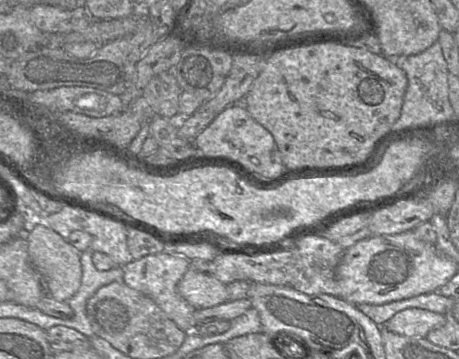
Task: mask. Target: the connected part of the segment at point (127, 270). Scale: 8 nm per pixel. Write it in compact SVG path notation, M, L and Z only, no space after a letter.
M162 252L133 260L122 267L124 283L128 287L151 298L187 334L194 332L197 328L194 321L194 313L197 309L178 293L177 285L187 271L189 264L190 260L182 255L172 255Z

